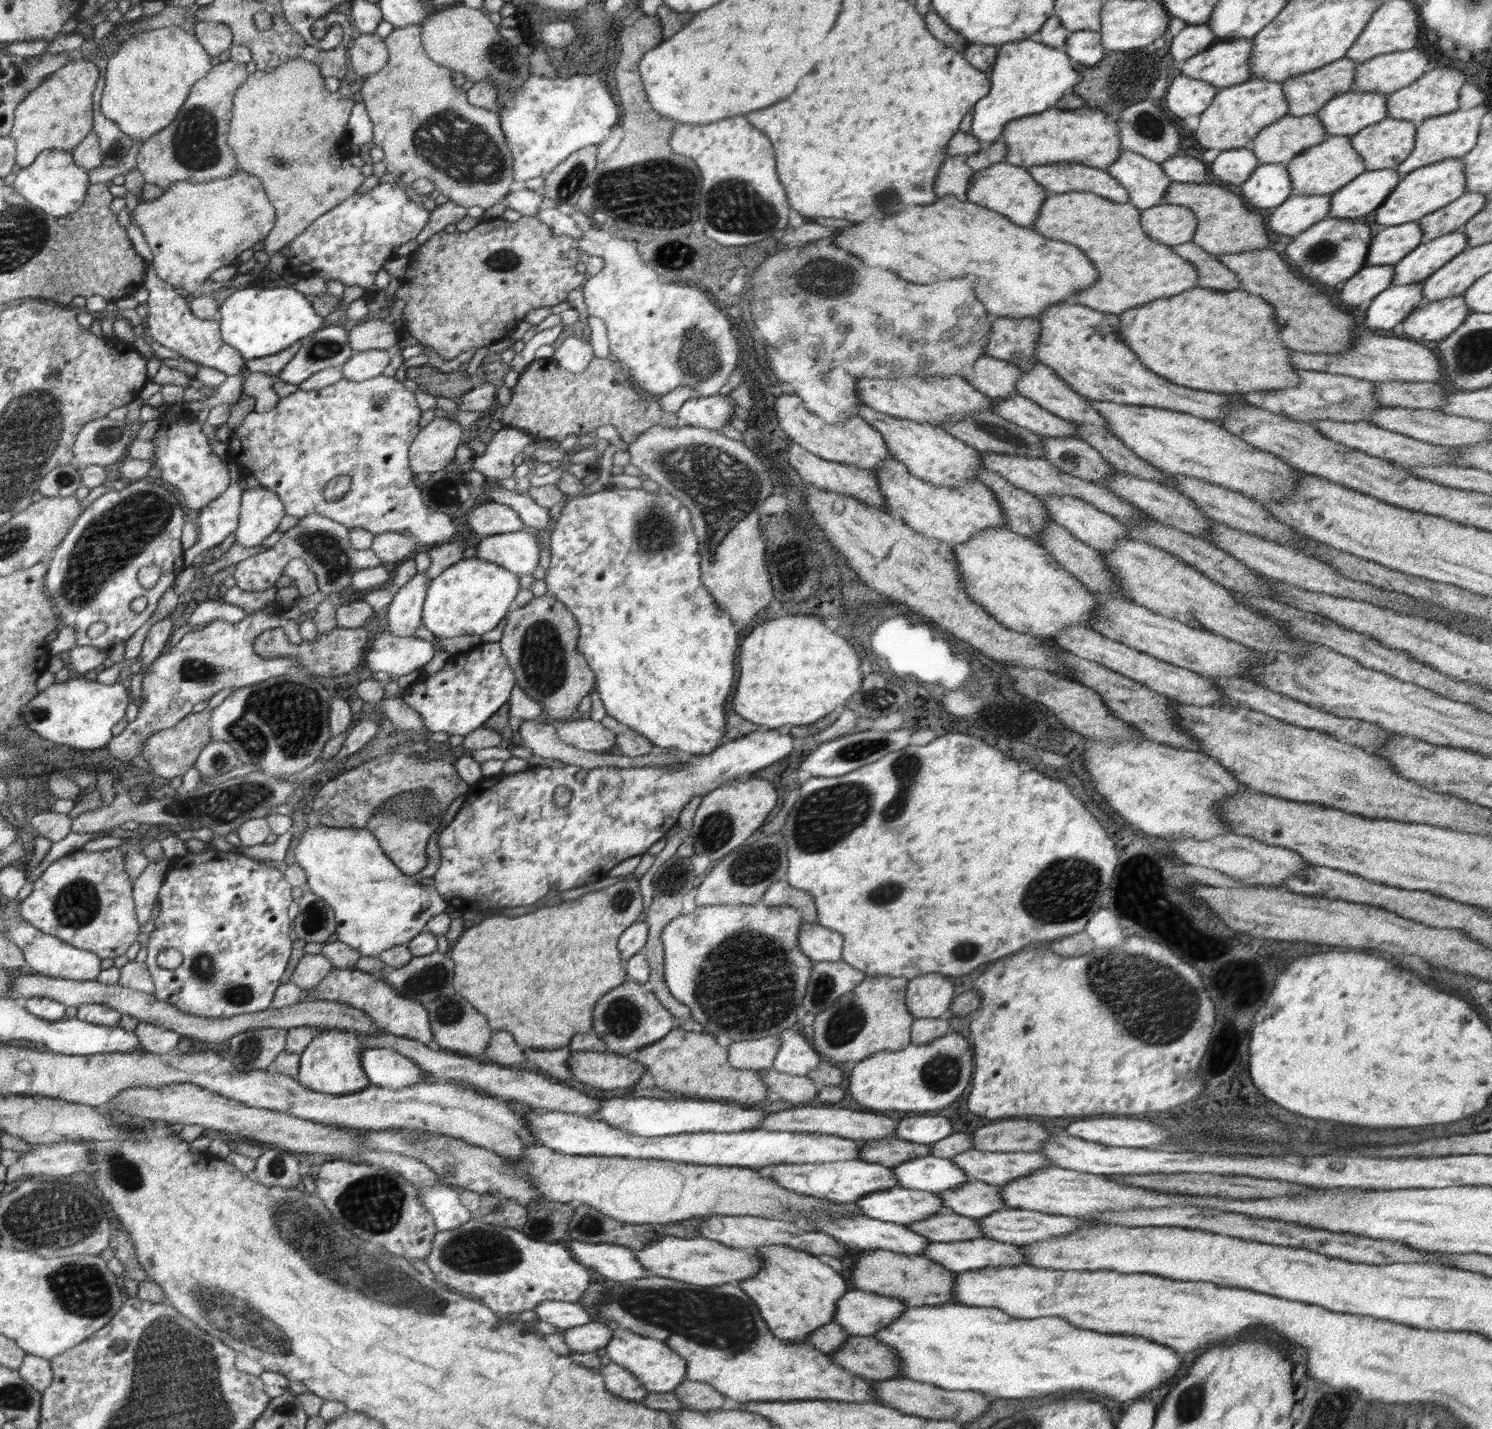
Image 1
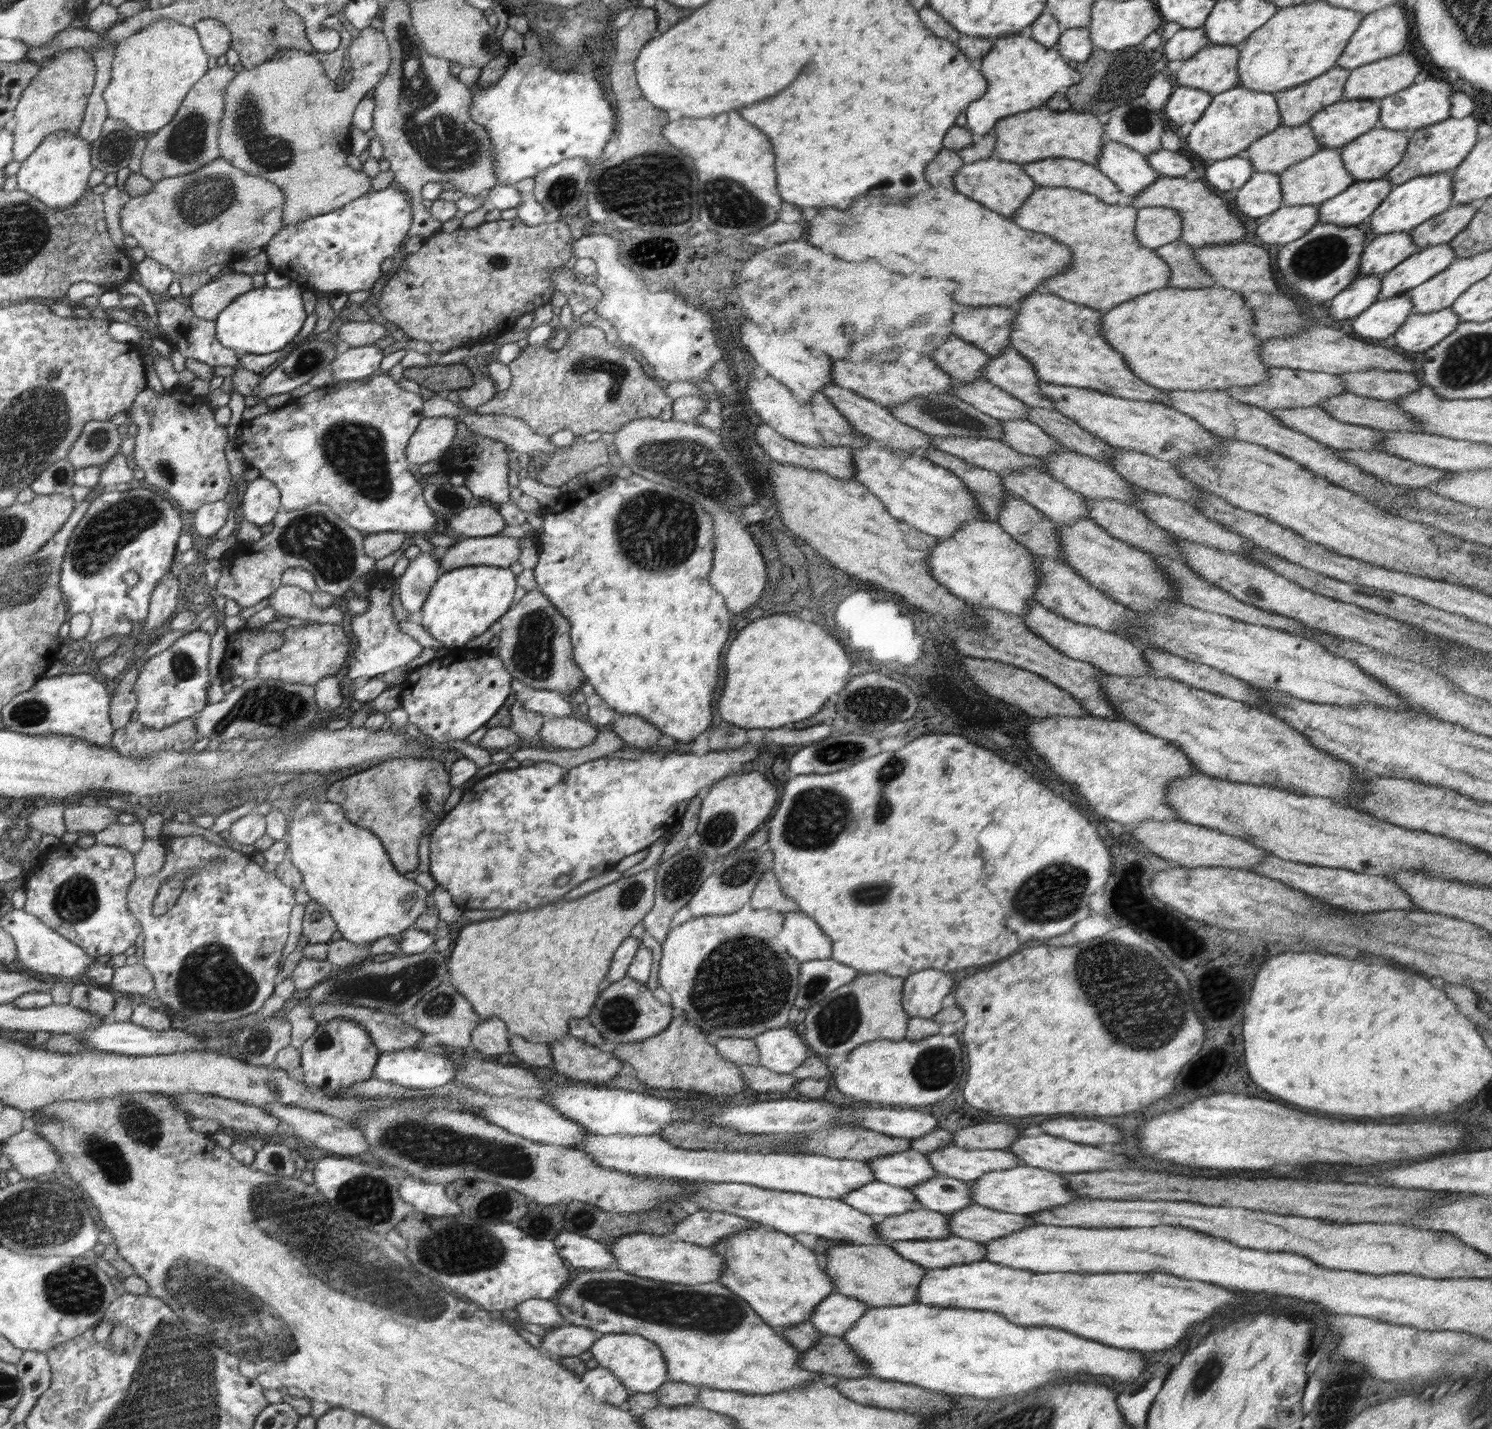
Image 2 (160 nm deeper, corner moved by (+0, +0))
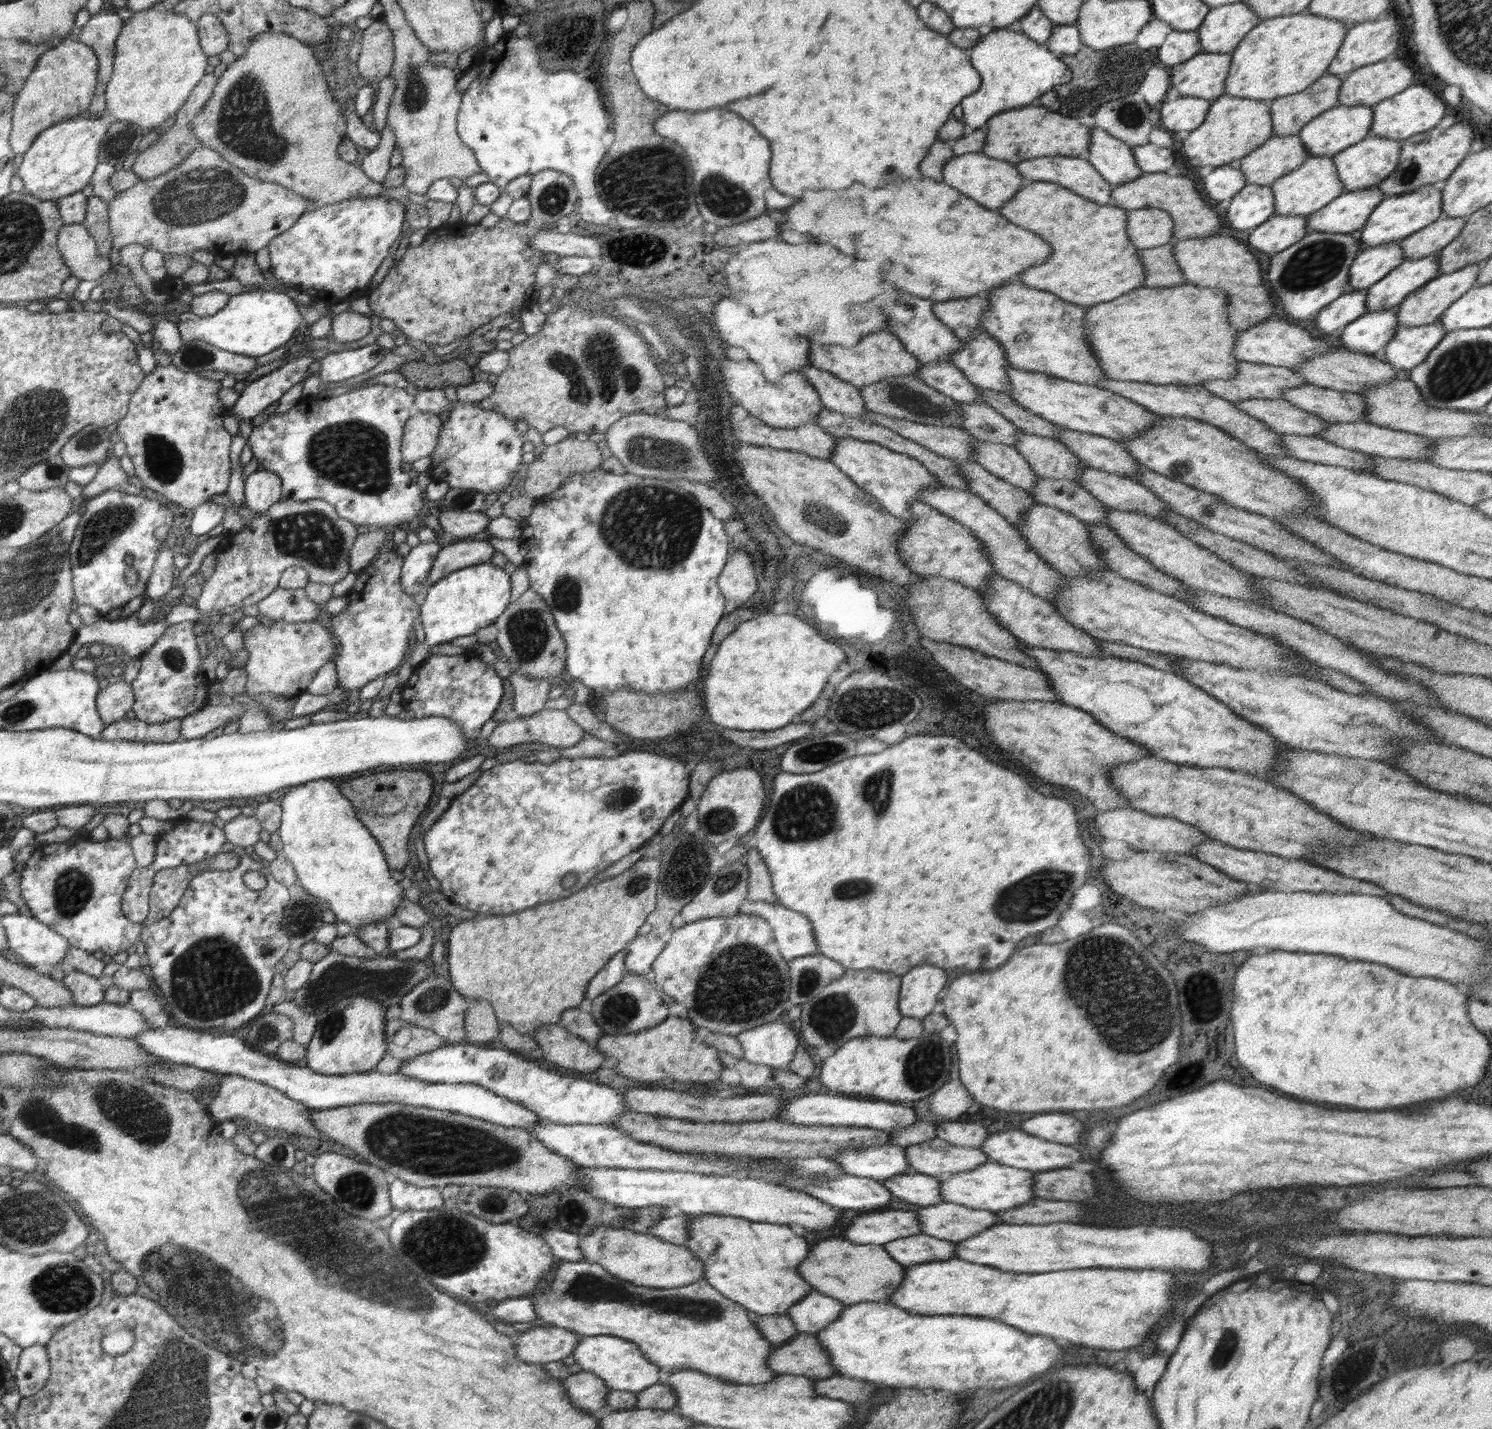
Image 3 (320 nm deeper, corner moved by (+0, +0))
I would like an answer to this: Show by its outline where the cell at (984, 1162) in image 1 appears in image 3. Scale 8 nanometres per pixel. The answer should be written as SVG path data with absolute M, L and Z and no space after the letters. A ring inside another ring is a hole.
M938 1137L908 1145L905 1156L913 1172L932 1177L966 1172L990 1162L980 1147L954 1146Z

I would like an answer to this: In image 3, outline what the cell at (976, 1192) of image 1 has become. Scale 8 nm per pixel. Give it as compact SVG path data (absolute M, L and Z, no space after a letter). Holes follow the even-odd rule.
M913 1172L893 1176L881 1183L894 1196L920 1207L927 1207L943 1202L939 1191L940 1181L939 1177Z

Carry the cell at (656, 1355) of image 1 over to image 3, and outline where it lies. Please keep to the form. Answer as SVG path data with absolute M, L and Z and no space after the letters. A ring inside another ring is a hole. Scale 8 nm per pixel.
M598 1335L591 1337L582 1337L577 1347L572 1351L575 1363L580 1364L583 1371L590 1371L606 1381L610 1389L640 1392L653 1384L659 1382L663 1377L659 1366L652 1364L643 1352L640 1352L639 1345L631 1340L624 1340L618 1336Z

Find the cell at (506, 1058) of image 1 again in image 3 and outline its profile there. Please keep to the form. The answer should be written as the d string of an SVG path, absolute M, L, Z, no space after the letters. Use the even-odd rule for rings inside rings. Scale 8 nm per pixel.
M472 999L464 1016L466 1042L486 1046L500 1034L500 1023L492 1005L484 999Z

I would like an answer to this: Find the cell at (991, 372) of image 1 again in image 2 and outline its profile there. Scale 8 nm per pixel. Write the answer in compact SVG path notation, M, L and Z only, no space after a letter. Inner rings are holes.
M950 335L940 346L930 354L931 359L944 371L951 376L954 383L969 383L974 379L984 379L981 370L991 359L986 352L967 343L956 335Z

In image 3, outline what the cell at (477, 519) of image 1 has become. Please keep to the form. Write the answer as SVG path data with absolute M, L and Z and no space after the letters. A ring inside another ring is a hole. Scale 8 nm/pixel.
M440 510L438 522L444 536L452 540L468 539L486 528L490 522L484 511L444 511Z

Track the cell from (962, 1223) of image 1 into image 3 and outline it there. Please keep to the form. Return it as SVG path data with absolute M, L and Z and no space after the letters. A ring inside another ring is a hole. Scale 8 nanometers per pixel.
M891 1209L858 1215L842 1228L841 1236L856 1244L883 1245L920 1233L916 1211Z

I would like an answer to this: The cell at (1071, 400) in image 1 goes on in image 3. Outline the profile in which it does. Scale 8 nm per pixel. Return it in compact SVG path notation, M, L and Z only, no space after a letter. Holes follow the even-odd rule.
M984 330L976 331L971 339L962 340L964 348L960 352L951 356L951 363L959 368L964 376L972 383L983 389L992 389L1009 394L1011 391L1011 380L1005 373L1007 364L1006 353L1002 349L1002 344L994 340Z

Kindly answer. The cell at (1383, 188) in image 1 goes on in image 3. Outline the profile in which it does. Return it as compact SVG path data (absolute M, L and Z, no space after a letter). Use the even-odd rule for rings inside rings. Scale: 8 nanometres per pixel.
M1376 187L1348 193L1344 192L1341 196L1338 196L1335 200L1332 200L1332 202L1324 206L1324 208L1311 213L1308 217L1307 232L1336 232L1346 234L1354 232L1354 230L1358 230L1358 228L1361 229L1366 224L1372 211L1380 205L1385 198L1384 193Z

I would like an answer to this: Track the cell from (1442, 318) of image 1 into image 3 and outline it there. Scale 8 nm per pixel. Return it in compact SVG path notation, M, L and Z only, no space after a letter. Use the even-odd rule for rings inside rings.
M1439 320L1424 326L1400 327L1384 348L1385 362L1395 370L1414 368L1426 360L1444 336L1446 332Z

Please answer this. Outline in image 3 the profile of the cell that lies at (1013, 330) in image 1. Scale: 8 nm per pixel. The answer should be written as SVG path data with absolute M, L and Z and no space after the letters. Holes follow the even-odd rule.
M981 294L966 298L935 301L933 313L959 339L971 339L976 331L982 330L981 316L989 307L988 299Z

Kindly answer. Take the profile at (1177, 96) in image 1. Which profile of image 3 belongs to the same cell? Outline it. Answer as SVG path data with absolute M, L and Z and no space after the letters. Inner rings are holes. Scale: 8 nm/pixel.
M1171 96L1161 109L1160 127L1174 134L1180 131L1191 132L1202 125L1209 111L1210 100L1192 96L1181 96L1175 99Z

